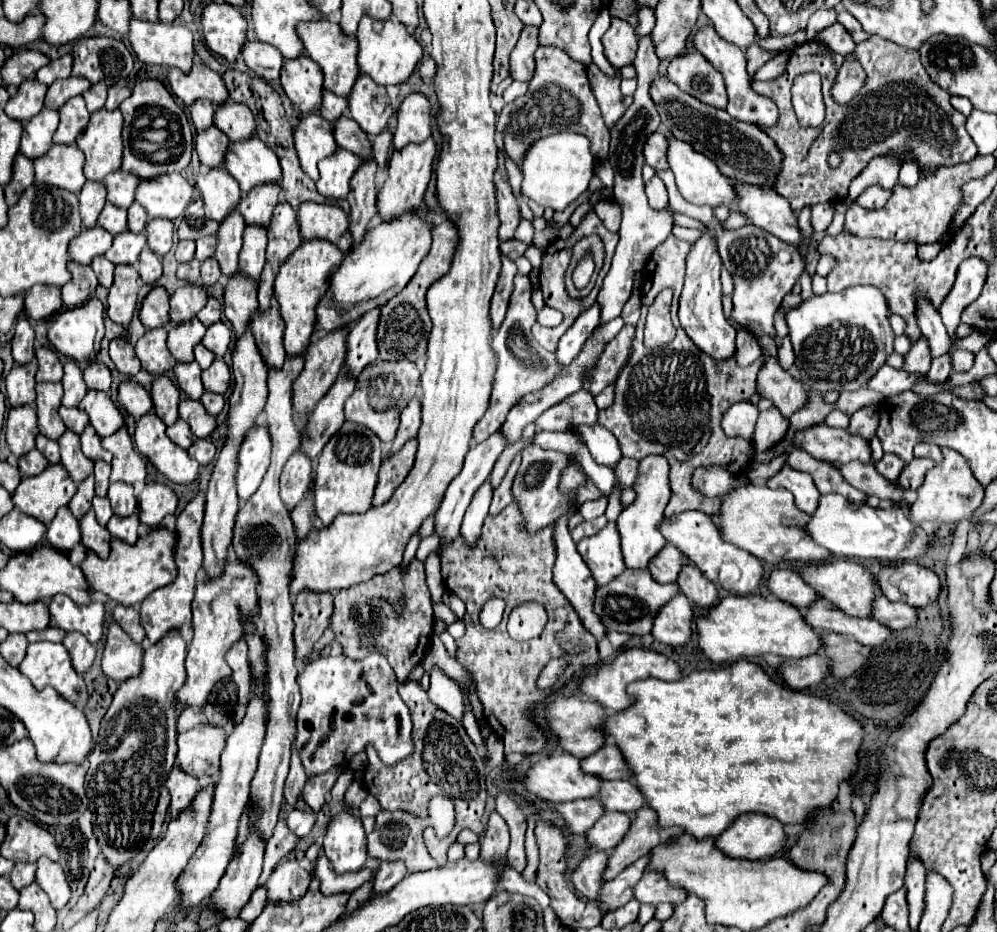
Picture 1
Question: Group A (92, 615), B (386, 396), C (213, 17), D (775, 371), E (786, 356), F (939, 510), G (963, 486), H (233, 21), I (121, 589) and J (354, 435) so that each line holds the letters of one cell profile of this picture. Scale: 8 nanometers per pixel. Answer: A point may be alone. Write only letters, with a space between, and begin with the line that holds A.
A
B
C H
D
E
F G
I
J

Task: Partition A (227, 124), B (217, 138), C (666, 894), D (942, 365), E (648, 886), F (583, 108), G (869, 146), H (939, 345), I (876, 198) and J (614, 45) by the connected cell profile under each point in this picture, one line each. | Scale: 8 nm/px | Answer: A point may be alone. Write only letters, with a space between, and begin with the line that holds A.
A
B
C E
D
F
G
H
I
J

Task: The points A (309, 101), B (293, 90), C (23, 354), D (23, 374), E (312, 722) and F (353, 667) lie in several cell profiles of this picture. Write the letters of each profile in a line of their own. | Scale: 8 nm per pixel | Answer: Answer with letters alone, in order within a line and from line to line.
A B
C
D
E F

